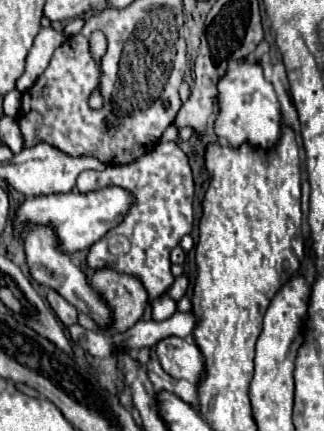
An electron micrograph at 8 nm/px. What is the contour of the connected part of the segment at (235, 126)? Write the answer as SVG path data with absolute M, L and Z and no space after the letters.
M252 58L230 62L226 76L218 84L218 110L214 112L214 132L218 138L226 138L230 146L250 142L262 150L272 148L280 136L282 112L274 86L264 78L262 68Z

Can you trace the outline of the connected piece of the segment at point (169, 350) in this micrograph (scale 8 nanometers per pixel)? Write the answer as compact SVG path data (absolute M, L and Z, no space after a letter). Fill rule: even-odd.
M178 336L162 338L156 344L156 356L164 372L168 372L176 380L184 378L192 384L198 384L198 380L204 376L202 354L194 344L194 340L190 338L178 338Z

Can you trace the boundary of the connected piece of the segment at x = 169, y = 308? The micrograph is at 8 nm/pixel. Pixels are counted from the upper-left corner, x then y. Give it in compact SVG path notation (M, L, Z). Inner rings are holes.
M168 294L160 296L160 298L152 304L152 318L154 318L154 320L166 320L166 318L170 318L174 312L176 312L176 302L174 302Z

